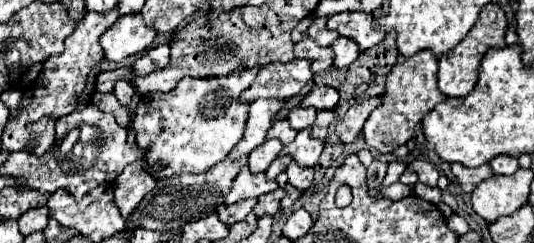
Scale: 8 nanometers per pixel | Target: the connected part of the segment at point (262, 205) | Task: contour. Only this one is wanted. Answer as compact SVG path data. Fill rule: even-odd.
M277 189L277 191L271 191L271 193L265 193L257 199L257 205L253 209L253 213L257 217L263 217L263 215L275 215L277 209L279 209L279 201L283 197L283 189Z

